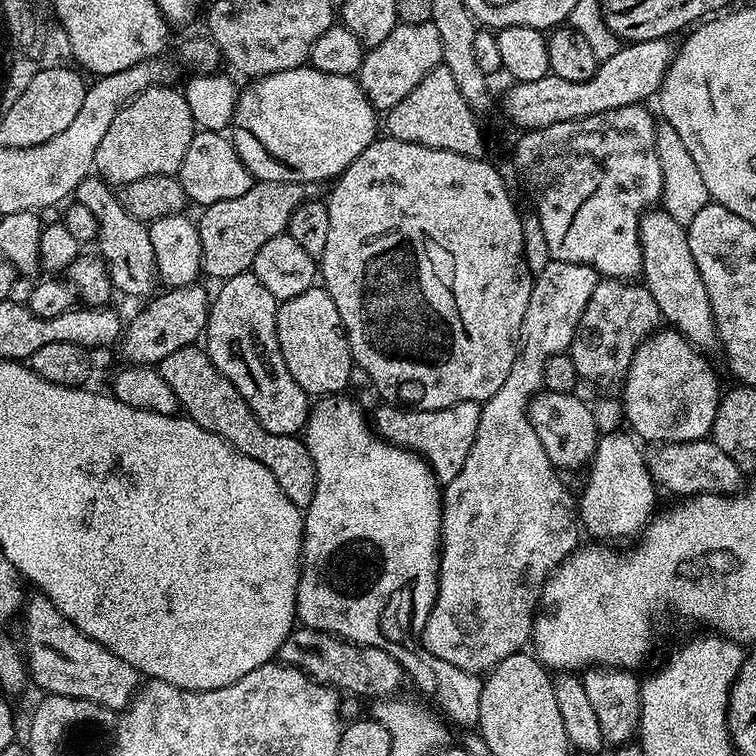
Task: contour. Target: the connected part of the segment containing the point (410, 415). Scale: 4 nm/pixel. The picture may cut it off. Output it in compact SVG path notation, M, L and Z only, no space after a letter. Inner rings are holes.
M477 401L458 402L442 410L418 410L391 402L384 402L379 406L381 408L376 412L376 420L374 416L374 431L377 436L420 456L428 463L441 485L458 478L458 470L462 470L466 463L466 454L470 454L470 446L474 446L474 438L478 434L480 404Z

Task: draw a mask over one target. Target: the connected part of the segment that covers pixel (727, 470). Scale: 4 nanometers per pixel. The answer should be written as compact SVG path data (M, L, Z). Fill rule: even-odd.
M711 438L677 444L656 444L653 449L653 452L649 451L646 456L652 481L663 491L665 488L666 491L680 496L676 498L691 498L704 494L730 496L741 491L741 468L736 465L734 458L729 458L723 450L718 450Z

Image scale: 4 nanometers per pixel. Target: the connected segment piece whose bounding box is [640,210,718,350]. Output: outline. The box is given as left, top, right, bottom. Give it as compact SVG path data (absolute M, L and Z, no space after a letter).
M663 210L645 211L640 218L640 245L644 259L642 283L650 290L654 302L658 302L661 317L677 332L681 332L695 348L715 349L718 337L714 310L710 306L710 294L706 294L706 286L702 286L698 262L694 262L694 254L690 254L687 227L674 222L674 218Z

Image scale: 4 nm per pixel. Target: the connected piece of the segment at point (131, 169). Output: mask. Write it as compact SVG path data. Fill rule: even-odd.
M150 86L114 114L110 130L98 142L95 175L110 186L123 186L138 182L138 178L150 178L150 174L176 176L179 173L190 138L194 138L198 129L183 91L172 87Z

